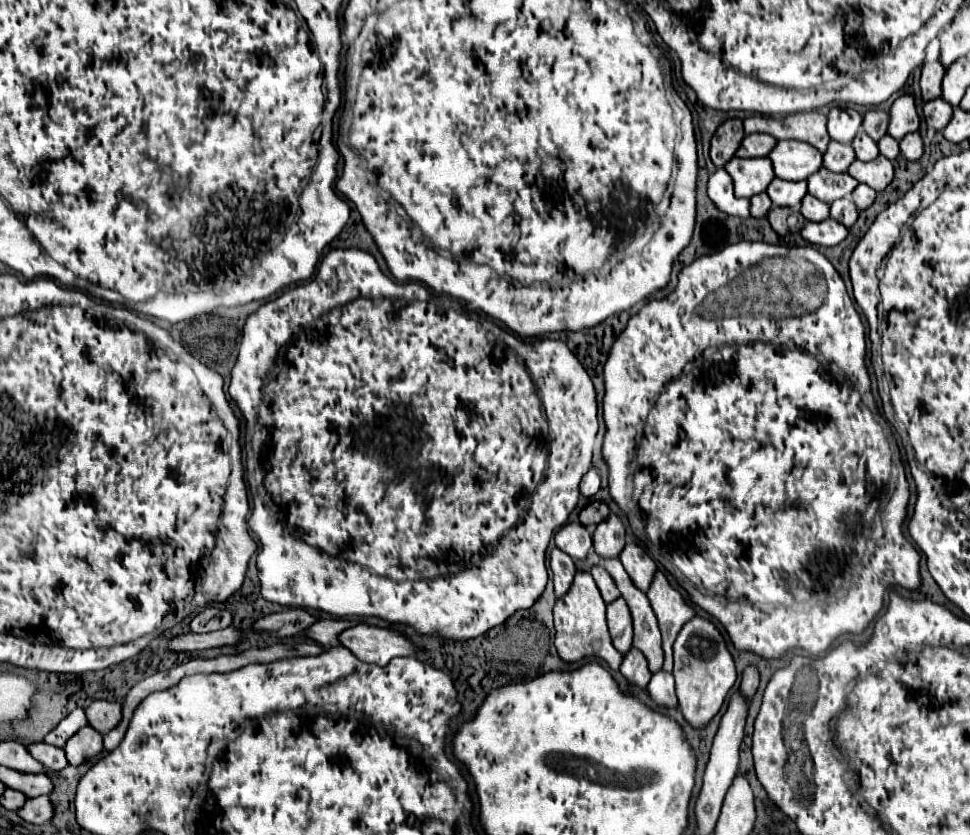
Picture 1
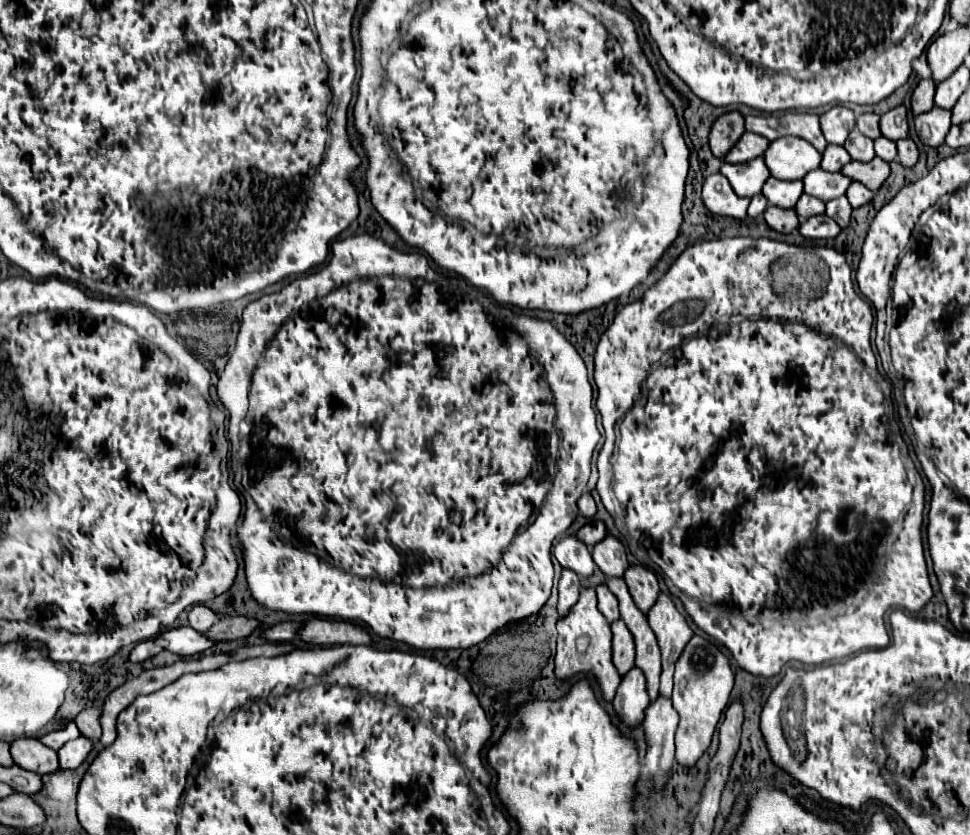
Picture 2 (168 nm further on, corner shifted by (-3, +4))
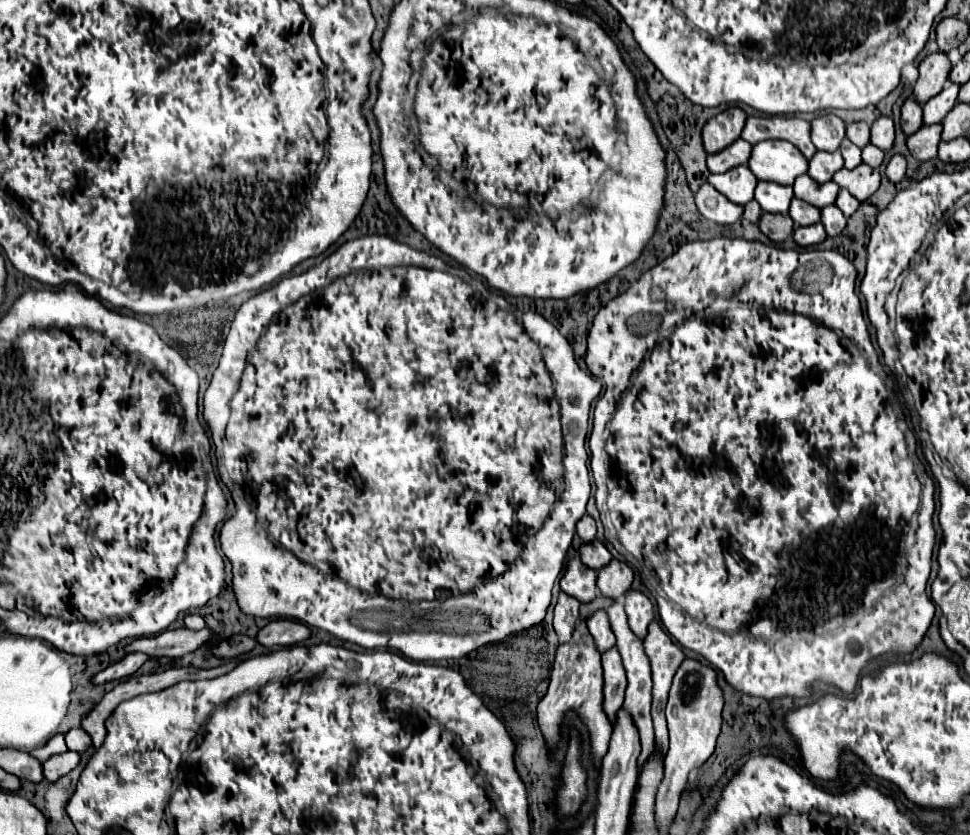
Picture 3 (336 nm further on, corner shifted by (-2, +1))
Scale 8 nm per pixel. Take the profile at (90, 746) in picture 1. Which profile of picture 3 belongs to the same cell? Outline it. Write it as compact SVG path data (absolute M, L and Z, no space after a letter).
M64 752L64 754L58 754L58 756L52 756L48 758L44 764L42 764L42 772L44 772L44 778L48 782L56 782L58 778L66 776L70 770L74 770L80 762L80 754L78 752Z

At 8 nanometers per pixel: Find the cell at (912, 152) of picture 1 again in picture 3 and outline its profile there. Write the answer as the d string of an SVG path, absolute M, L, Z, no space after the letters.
M900 154L892 156L892 160L890 160L888 166L886 166L886 176L888 176L888 180L890 180L890 182L900 182L900 180L904 178L904 174L906 174L906 160L904 160Z

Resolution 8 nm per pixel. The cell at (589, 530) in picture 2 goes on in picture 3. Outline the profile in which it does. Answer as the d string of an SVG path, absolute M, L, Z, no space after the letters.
M594 540L594 542L584 544L580 548L580 560L582 560L584 566L588 566L588 568L592 568L592 570L598 572L598 570L602 570L604 566L610 564L612 554L606 550L606 546L602 542Z

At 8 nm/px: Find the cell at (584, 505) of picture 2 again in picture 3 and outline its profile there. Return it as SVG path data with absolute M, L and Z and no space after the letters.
M584 516L580 522L578 522L578 536L582 538L584 544L590 544L592 540L596 540L596 524L590 516Z

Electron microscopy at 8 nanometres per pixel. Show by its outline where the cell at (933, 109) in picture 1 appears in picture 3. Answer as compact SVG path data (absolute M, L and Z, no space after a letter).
M940 124L922 126L916 134L908 136L906 146L908 146L910 154L912 154L918 162L932 160L932 158L936 158L936 154L938 154L940 134L942 134L942 126L940 126Z

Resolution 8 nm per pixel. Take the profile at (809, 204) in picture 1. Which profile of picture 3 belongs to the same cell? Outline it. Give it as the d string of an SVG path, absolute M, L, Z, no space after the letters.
M794 198L790 204L790 218L798 226L810 226L814 222L820 222L820 210L816 206L810 206L804 200Z

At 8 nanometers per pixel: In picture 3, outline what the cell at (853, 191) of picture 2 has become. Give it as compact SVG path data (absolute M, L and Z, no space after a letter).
M840 190L838 192L838 198L836 198L836 206L842 210L842 214L848 218L848 216L852 216L856 210L858 210L858 206L860 206L860 202L852 196L852 194L848 194L846 190Z

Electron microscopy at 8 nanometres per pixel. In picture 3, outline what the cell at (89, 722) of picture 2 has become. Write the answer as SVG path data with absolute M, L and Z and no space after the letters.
M72 728L64 738L66 738L68 750L74 750L74 752L78 752L78 754L86 752L86 750L92 746L90 736L88 736L82 728Z

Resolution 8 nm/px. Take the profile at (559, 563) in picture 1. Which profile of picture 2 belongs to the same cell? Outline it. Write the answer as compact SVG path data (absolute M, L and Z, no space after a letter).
M563 569L561 573L561 579L559 579L559 605L557 605L557 611L559 615L567 615L569 609L577 603L579 599L579 575L575 575L573 571L567 571Z

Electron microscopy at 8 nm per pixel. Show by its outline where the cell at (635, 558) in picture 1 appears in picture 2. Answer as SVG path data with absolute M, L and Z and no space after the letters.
M631 565L625 571L625 581L627 581L629 593L633 595L637 607L647 613L649 607L657 601L657 595L659 595L657 575L643 565Z

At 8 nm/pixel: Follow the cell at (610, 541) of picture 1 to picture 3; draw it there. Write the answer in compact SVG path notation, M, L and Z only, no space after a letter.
M612 560L606 568L602 568L598 572L596 586L602 596L606 596L610 600L618 600L620 596L624 596L628 592L632 578L634 578L634 574L626 564L622 564L620 560Z

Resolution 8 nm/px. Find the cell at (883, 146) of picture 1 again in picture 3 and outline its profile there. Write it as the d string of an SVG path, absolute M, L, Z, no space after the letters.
M868 144L864 150L862 150L862 162L872 166L872 168L878 168L884 160L884 152L872 144Z

